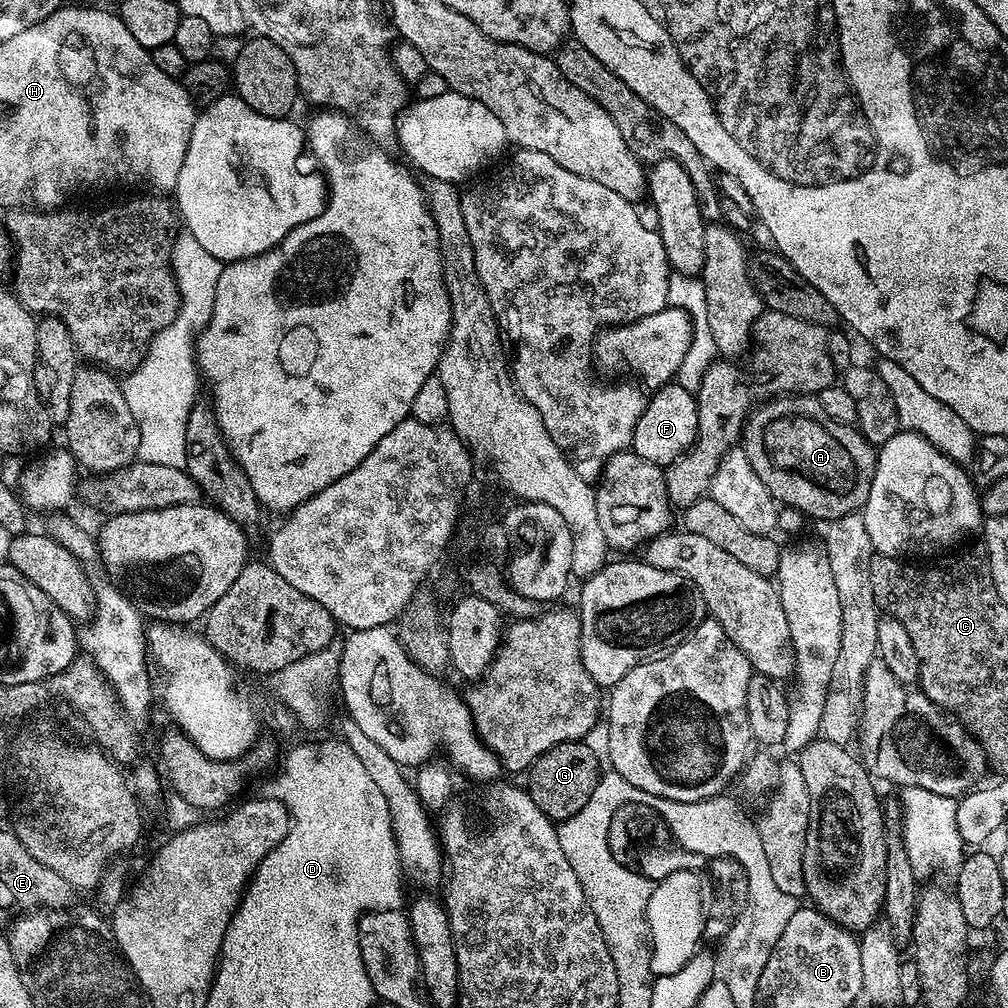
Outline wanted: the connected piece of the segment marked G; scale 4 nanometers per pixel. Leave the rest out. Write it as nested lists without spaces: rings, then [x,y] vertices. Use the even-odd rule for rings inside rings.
[[[567,740],[550,750],[546,750],[533,762],[531,768],[527,769],[528,784],[526,791],[542,810],[554,822],[570,819],[594,794],[594,786],[598,786],[602,775],[600,760],[596,757],[594,749],[584,740]]]

